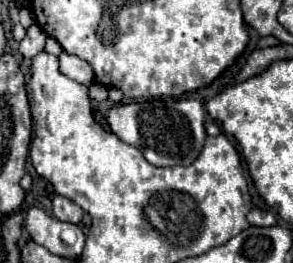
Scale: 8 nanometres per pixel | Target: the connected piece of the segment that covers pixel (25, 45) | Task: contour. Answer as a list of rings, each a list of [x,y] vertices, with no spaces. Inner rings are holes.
[[[32,25],[32,27],[28,29],[28,33],[26,33],[26,37],[18,43],[18,51],[20,51],[22,57],[30,59],[30,57],[34,57],[38,51],[42,51],[44,45],[46,45],[46,35],[44,35],[44,31],[42,31],[38,25]]]

